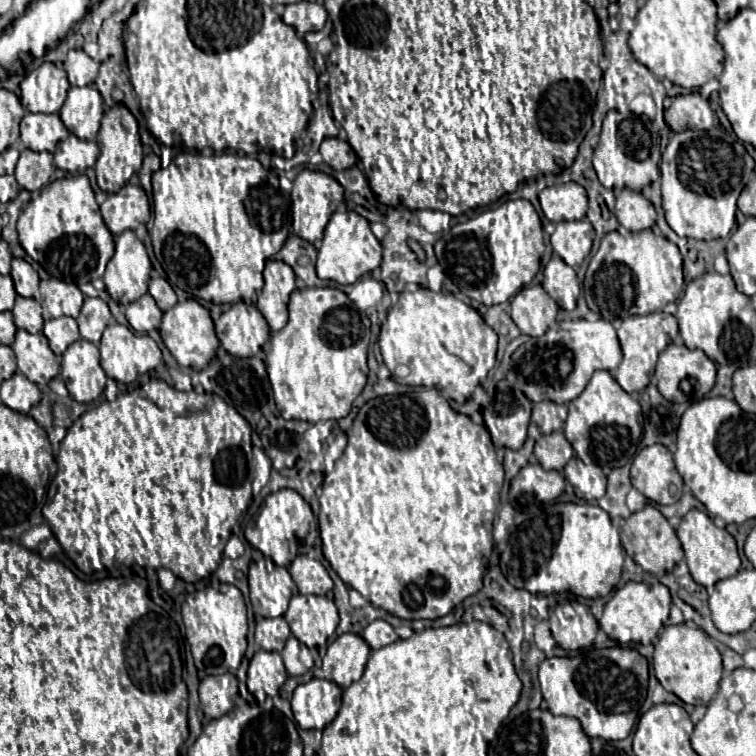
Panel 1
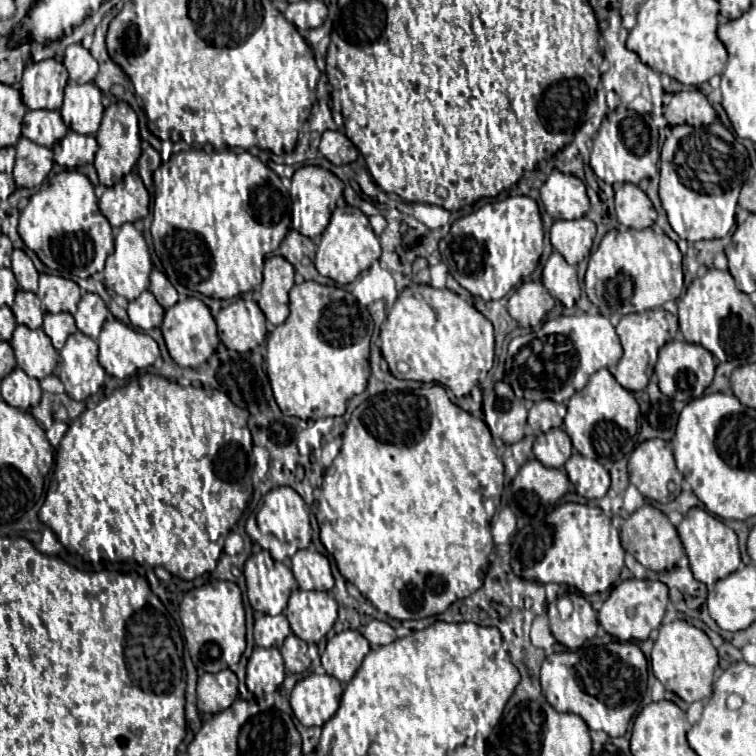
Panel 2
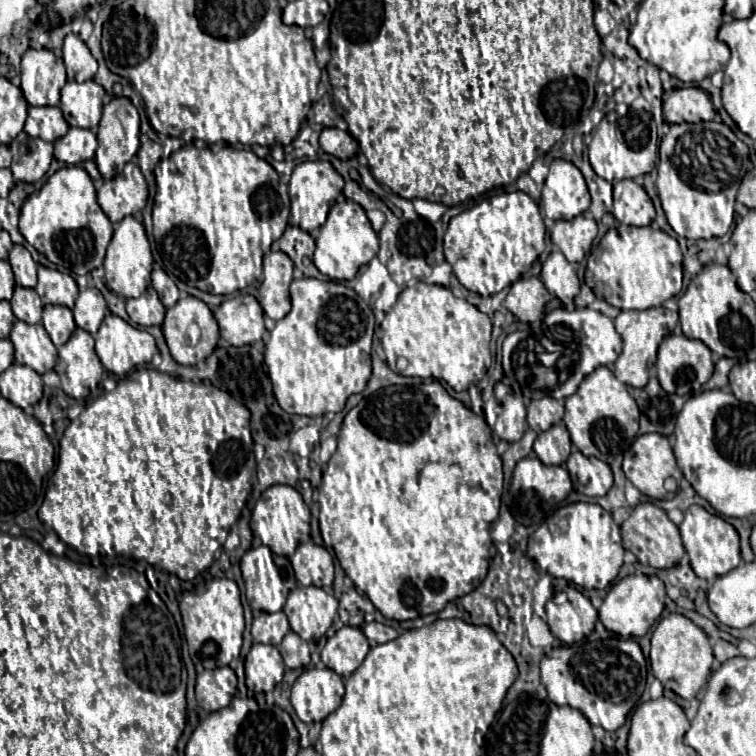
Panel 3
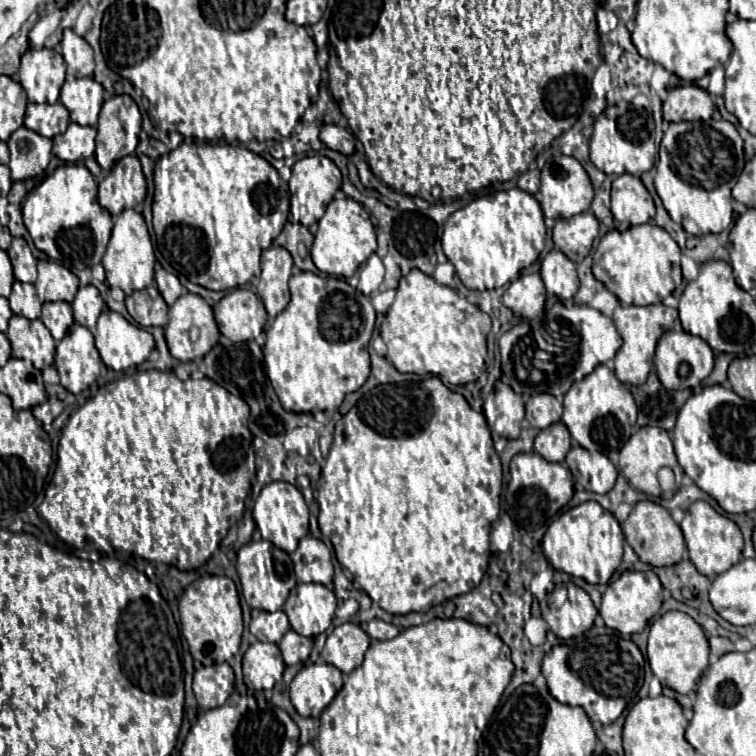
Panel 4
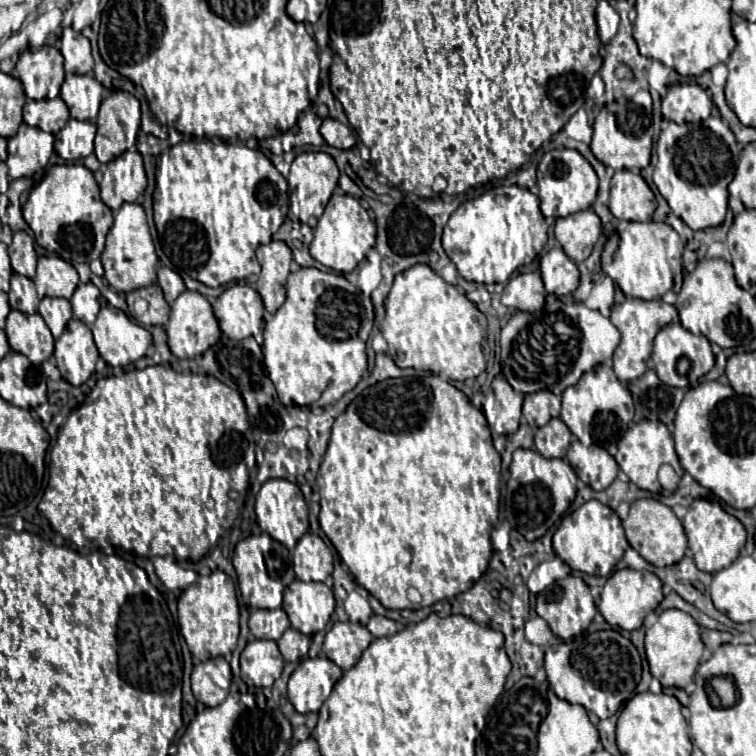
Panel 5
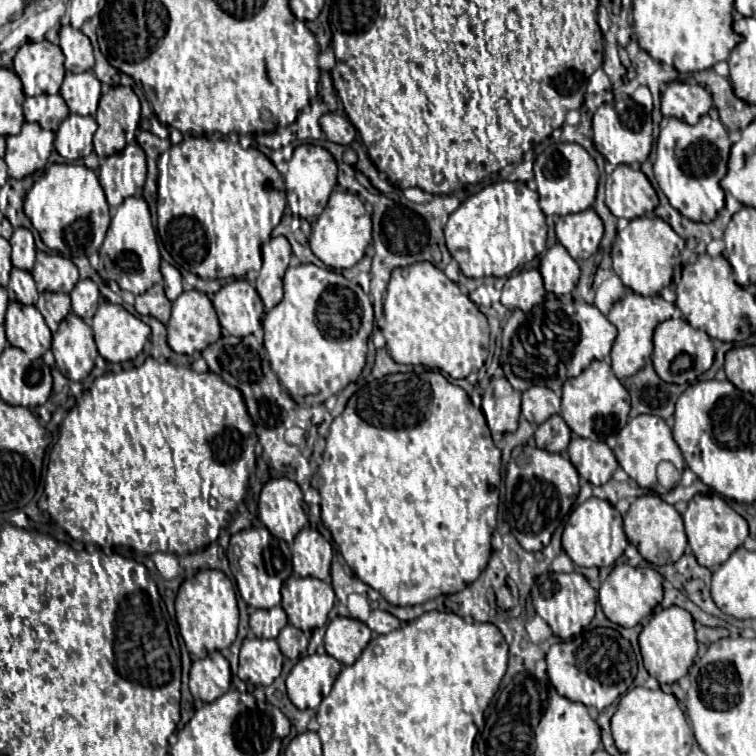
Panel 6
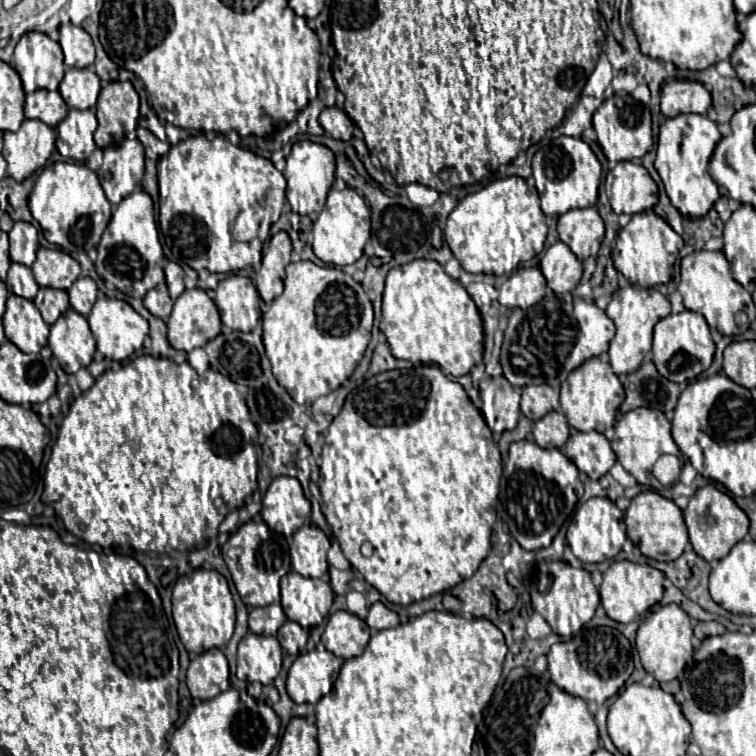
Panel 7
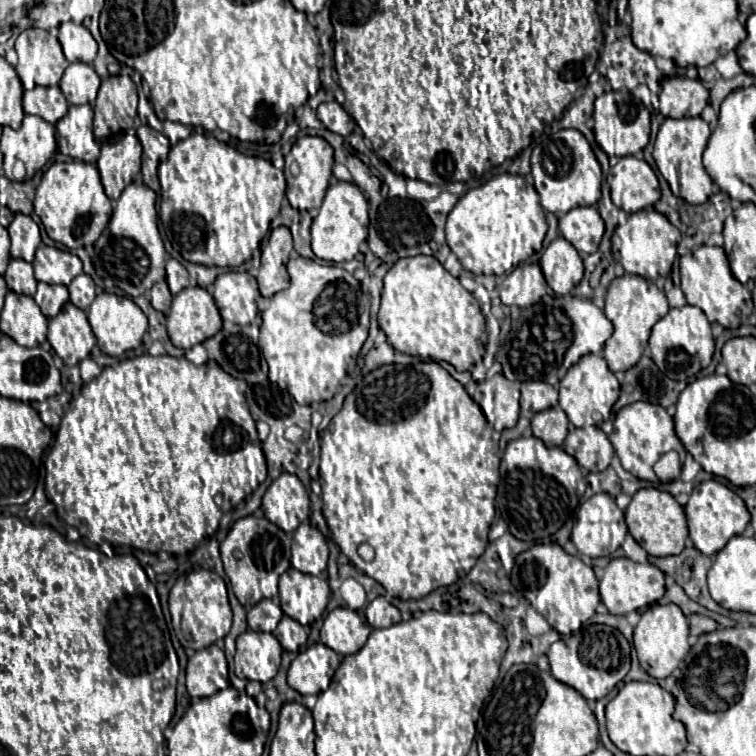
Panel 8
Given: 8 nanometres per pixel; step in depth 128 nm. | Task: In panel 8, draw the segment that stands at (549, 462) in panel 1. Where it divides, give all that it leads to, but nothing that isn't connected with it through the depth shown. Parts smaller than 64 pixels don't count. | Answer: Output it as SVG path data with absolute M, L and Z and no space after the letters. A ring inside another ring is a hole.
M554 406L542 412L536 412L532 418L532 434L544 442L546 448L562 446L568 434L568 418L562 408Z

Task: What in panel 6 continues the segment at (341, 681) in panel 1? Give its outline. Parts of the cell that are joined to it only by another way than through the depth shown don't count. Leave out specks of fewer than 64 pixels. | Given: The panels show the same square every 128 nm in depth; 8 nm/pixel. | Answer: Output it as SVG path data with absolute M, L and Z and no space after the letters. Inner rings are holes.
M334 618L324 636L324 648L344 666L352 666L370 642L370 628L354 618Z

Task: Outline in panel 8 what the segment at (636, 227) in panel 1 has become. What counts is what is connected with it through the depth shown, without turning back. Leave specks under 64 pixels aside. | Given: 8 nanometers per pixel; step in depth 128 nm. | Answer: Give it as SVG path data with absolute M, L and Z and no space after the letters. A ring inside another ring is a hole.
M624 156L606 176L612 202L626 214L650 208L660 198L660 186L654 170L634 156Z

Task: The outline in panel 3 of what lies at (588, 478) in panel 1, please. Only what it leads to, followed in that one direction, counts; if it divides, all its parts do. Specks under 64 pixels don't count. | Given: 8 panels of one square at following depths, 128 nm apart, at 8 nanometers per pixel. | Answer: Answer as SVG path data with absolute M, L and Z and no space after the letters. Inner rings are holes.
M574 450L566 460L566 468L572 476L574 488L586 496L604 496L612 486L610 466L594 456L584 456Z

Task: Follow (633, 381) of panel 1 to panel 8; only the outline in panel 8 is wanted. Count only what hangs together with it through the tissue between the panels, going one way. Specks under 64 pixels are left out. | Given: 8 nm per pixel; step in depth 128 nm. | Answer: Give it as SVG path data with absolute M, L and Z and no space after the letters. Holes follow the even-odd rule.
M624 274L622 278L614 278L608 286L608 294L606 294L606 318L614 324L614 334L606 340L604 346L604 358L608 362L608 368L612 372L620 372L620 370L628 370L632 368L644 348L648 346L648 338L650 338L650 330L652 326L664 318L668 314L670 306L666 302L666 296L662 290L658 290L658 286L642 276L632 276L632 274Z

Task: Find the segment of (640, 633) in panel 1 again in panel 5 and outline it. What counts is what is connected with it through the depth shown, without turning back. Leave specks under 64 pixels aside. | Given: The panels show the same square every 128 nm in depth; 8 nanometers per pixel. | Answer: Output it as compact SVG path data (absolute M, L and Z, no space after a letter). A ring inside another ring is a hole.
M624 568L624 570L616 570L606 580L606 584L602 588L598 610L612 628L638 630L642 626L646 614L656 610L662 598L664 598L662 596L662 582L658 580L656 574L652 574L648 570L638 572L638 570L632 570L632 568Z

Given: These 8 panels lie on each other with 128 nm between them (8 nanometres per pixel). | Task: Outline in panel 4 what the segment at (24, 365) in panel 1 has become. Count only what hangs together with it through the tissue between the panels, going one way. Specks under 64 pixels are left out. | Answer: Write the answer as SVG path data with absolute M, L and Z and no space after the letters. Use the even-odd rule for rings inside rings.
M12 316L6 336L12 344L12 356L34 364L34 368L44 370L54 364L56 342L42 320L28 320L24 316Z

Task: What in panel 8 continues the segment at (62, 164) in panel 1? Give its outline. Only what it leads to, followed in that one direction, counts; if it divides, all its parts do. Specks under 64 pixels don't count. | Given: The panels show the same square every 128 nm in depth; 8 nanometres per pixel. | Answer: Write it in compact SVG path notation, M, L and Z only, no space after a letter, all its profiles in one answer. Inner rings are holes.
M90 104L70 106L66 116L56 122L56 142L58 150L70 158L82 162L96 162L100 154L100 144L92 134L94 110Z

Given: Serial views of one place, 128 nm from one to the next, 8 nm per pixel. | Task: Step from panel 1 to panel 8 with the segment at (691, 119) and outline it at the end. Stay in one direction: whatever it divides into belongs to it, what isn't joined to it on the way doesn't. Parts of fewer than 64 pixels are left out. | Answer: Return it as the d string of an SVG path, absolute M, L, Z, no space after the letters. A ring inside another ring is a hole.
M666 78L660 90L660 112L668 118L700 116L708 104L708 88L700 80Z

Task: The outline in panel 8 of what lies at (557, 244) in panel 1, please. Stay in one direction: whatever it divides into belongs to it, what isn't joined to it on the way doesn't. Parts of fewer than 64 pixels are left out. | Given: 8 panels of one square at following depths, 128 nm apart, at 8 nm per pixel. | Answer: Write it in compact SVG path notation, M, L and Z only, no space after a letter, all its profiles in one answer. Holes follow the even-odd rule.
M592 206L572 208L558 218L560 234L582 254L594 254L604 234L604 220Z

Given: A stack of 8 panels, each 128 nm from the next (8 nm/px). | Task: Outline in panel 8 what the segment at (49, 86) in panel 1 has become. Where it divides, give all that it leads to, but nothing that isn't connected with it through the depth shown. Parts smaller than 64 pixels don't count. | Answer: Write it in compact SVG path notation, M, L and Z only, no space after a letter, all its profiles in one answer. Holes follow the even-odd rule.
M24 30L16 40L18 66L16 72L26 90L34 86L58 86L68 60L62 54L62 46L46 30Z

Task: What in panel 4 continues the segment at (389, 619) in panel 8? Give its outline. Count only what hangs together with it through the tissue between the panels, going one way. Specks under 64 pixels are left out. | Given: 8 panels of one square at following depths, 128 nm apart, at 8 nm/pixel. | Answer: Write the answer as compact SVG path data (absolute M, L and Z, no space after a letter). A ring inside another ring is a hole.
M378 618L370 620L364 628L366 628L366 634L368 634L372 640L390 640L390 638L394 638L394 636L398 634L398 628L396 628L396 626L386 624L386 622L378 620Z

